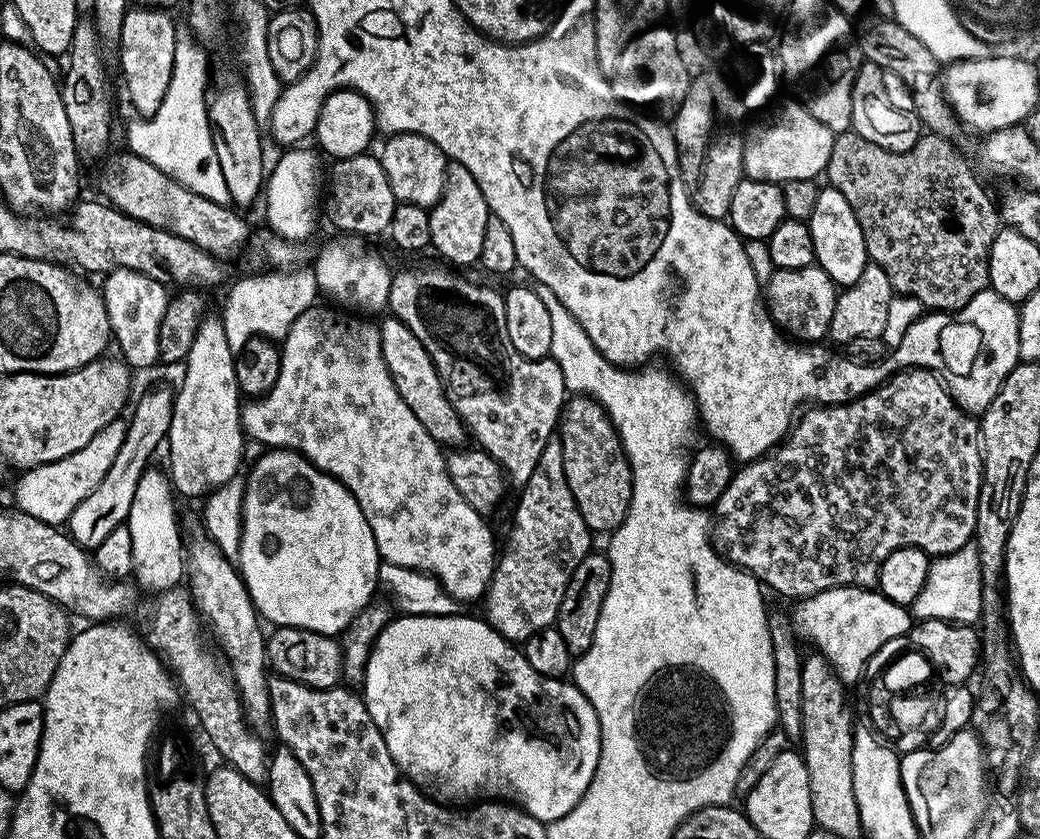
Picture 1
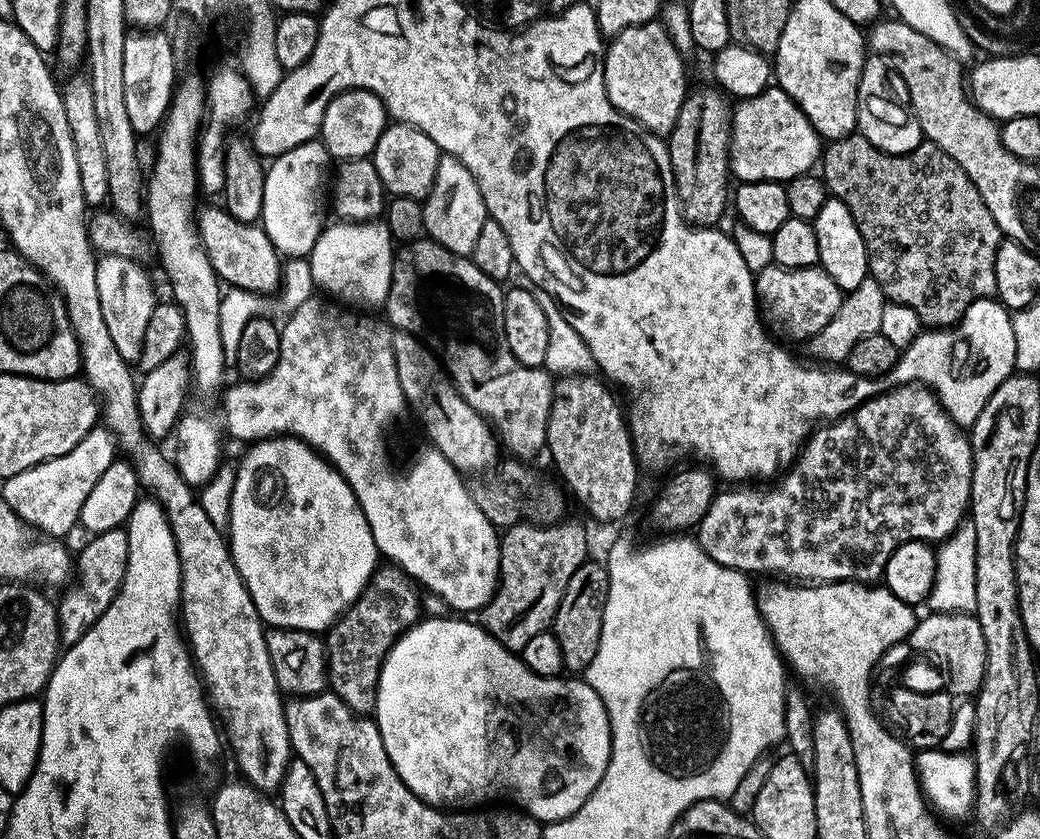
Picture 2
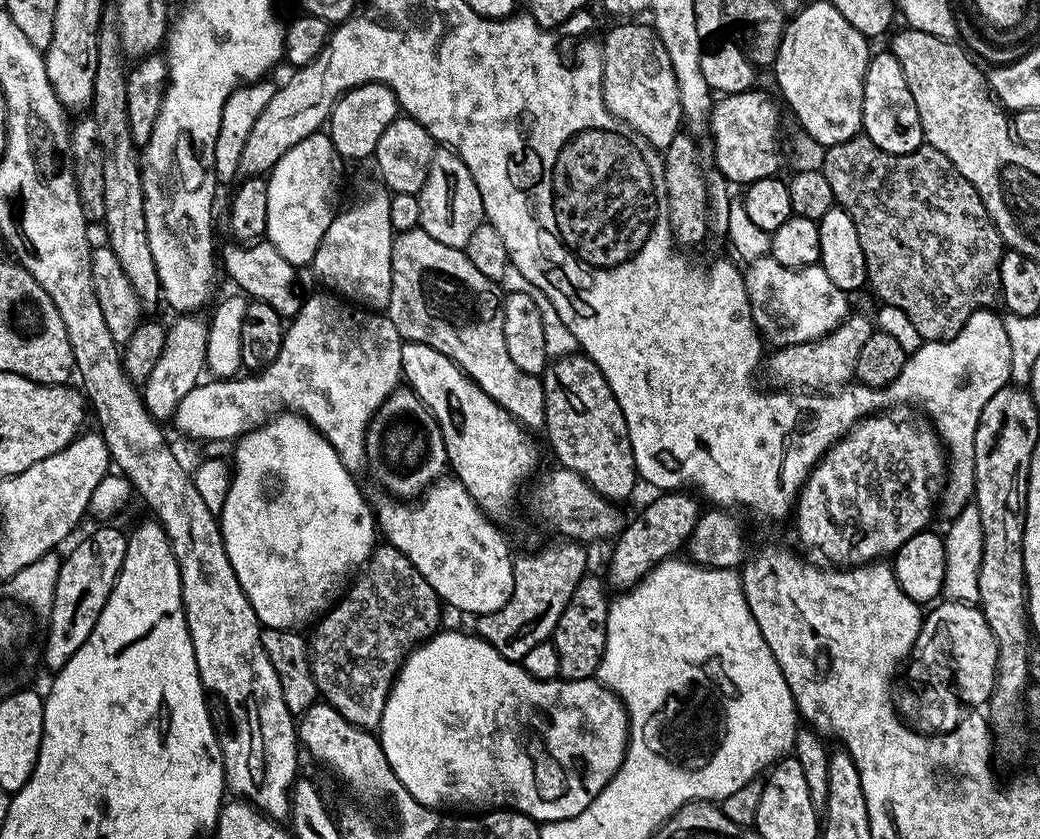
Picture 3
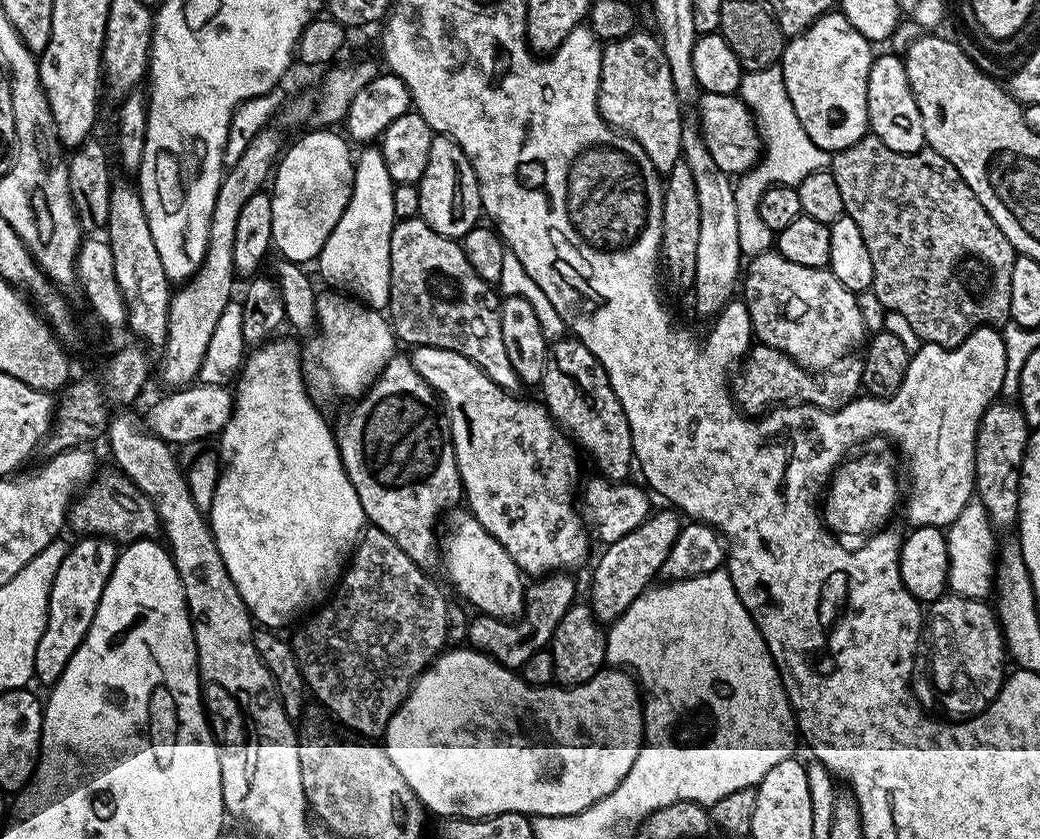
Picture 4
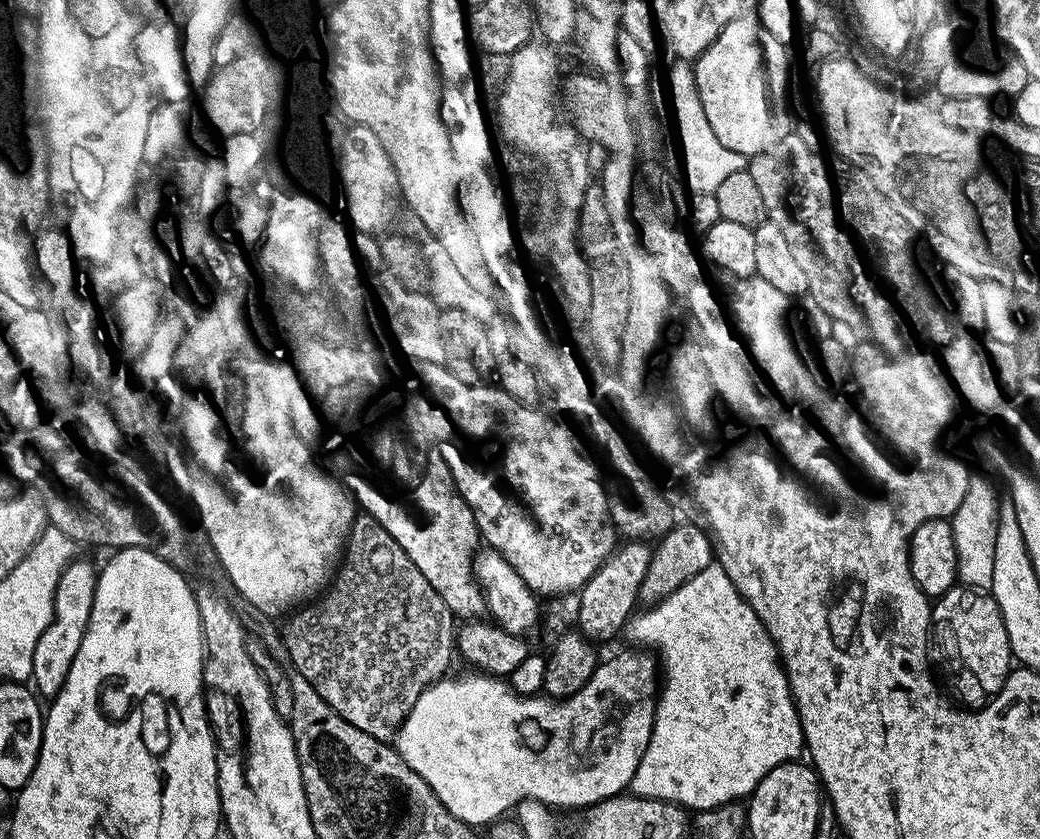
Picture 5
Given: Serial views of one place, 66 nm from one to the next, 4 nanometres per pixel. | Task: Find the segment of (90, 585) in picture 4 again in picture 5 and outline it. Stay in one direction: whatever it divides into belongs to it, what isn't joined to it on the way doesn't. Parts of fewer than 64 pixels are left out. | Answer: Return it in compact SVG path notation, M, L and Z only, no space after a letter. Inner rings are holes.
M61 587L54 622L42 634L42 638L38 638L38 642L34 642L34 650L30 654L30 674L26 680L30 685L30 695L37 705L55 704L66 686L66 678L70 674L70 666L74 662L74 654L80 641L80 631L84 625L85 603L86 592L83 587Z

